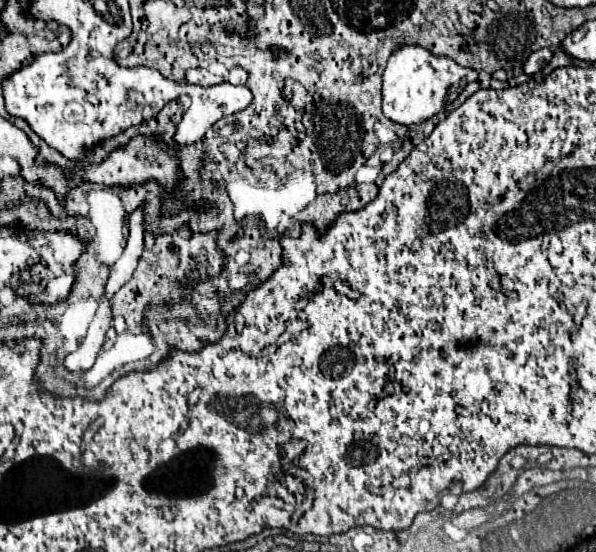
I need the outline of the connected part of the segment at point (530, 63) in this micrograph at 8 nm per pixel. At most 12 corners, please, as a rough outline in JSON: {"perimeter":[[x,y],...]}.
{"perimeter":[[551,51],[531,53],[522,71],[532,76],[551,59]]}

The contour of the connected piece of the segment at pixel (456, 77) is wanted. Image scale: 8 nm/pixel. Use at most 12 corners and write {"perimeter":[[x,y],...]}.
{"perimeter":[[419,45],[383,71],[383,115],[417,125],[477,71]]}

